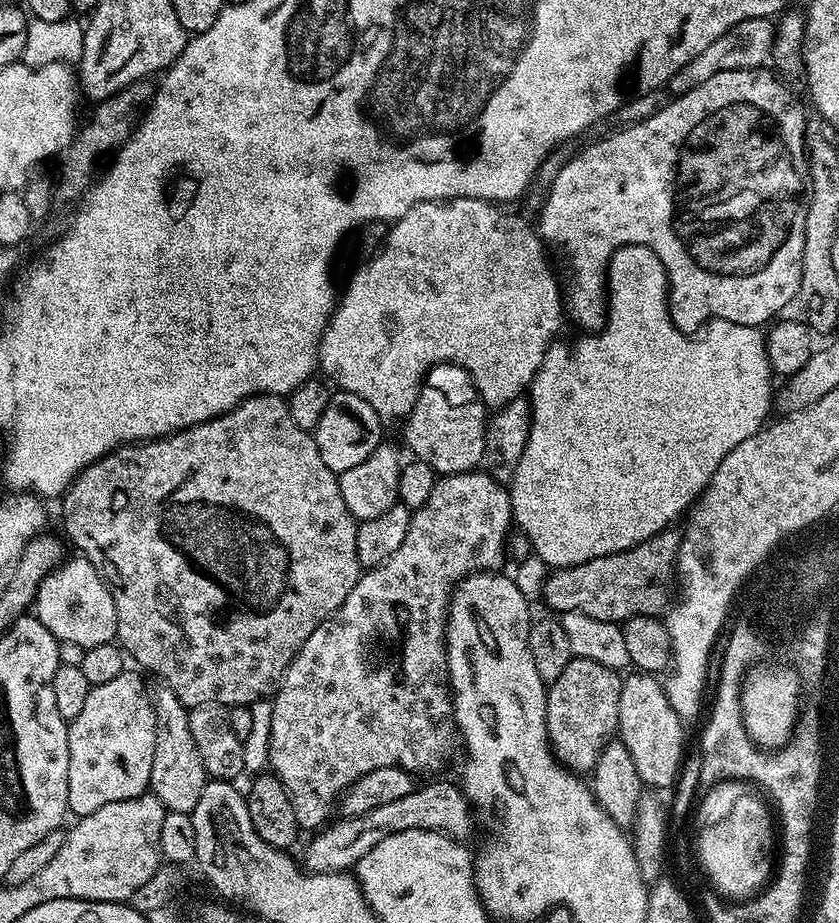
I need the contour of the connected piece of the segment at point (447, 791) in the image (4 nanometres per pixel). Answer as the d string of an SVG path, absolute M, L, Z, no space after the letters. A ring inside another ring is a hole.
M436 778L433 784L424 784L413 787L406 798L397 798L394 802L386 802L374 810L370 810L361 816L350 816L337 819L329 823L323 830L317 831L316 836L308 844L304 852L303 867L310 872L341 872L355 869L357 862L382 838L390 838L390 834L398 834L402 830L430 830L431 832L443 832L461 842L467 841L472 832L472 816L474 809L464 795L464 789L459 783L451 784L448 780Z

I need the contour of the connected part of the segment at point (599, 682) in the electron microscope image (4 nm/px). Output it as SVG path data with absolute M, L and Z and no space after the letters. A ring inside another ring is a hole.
M577 656L568 663L566 670L562 670L562 678L555 680L548 688L548 741L552 744L556 759L565 768L571 768L577 774L591 773L595 769L600 751L606 743L605 737L596 735L616 728L618 694L622 694L623 685L624 681L617 669Z

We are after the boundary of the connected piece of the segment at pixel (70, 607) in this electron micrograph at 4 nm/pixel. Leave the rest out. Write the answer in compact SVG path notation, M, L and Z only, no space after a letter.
M69 559L40 583L34 601L34 615L57 640L65 645L77 644L77 649L83 650L113 643L116 640L118 618L112 592L100 571L88 559L79 559Z

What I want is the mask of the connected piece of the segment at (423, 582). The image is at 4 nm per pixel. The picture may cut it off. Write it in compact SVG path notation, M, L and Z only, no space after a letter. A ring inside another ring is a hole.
M473 470L471 472L450 472L441 475L436 481L434 490L430 494L430 498L426 498L426 502L421 508L415 509L412 513L412 521L410 522L410 530L406 530L406 538L402 542L402 546L398 546L398 550L394 550L394 554L390 554L390 558L386 558L386 562L382 562L376 568L369 568L361 575L360 581L354 586L354 590L350 590L350 594L346 598L346 602L342 602L342 606L328 620L322 621L318 626L318 630L314 630L314 634L310 634L310 638L306 638L304 645L298 650L298 654L290 662L290 666L286 670L284 679L280 682L280 687L276 689L276 694L272 700L272 722L270 724L270 754L268 755L268 763L271 771L286 786L288 796L292 800L294 806L294 818L298 818L301 829L311 830L319 829L321 826L329 823L328 815L334 812L338 801L343 796L349 786L358 778L362 778L366 774L370 774L370 770L378 770L379 768L404 768L413 774L419 772L436 772L432 774L440 774L444 767L448 764L448 759L452 756L452 747L458 744L458 729L456 727L456 714L452 711L452 689L448 678L448 646L446 643L446 633L448 630L448 604L452 601L452 592L459 584L468 576L473 576L476 572L496 572L504 564L504 554L506 558L506 549L509 547L510 537L514 532L514 521L512 519L512 498L509 489L503 483L495 480L487 470Z

